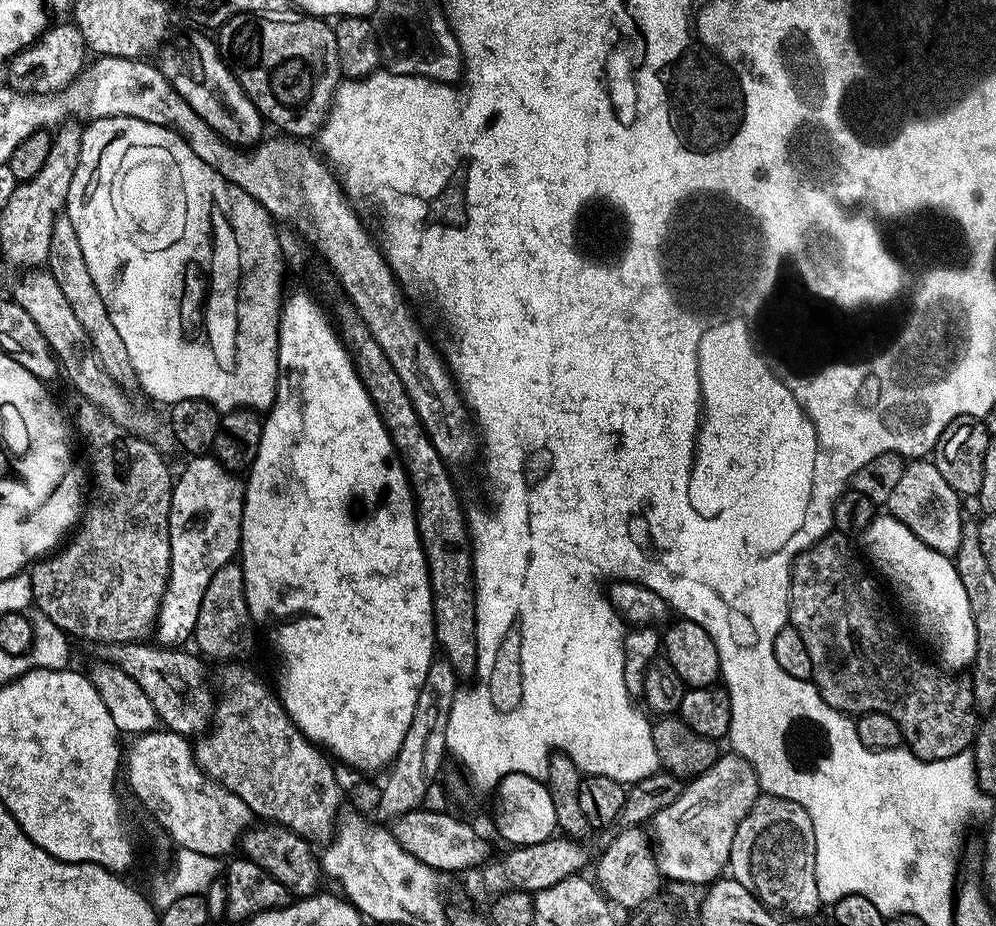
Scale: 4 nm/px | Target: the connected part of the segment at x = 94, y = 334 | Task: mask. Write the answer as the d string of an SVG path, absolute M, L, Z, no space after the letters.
M67 214L56 217L54 222L54 234L50 234L50 250L46 261L46 270L58 282L62 294L66 294L66 302L70 302L70 310L74 310L82 330L88 335L88 342L92 345L92 352L98 358L98 362L118 382L121 388L132 390L137 387L136 371L130 362L130 353L126 351L126 345L122 337L110 322L110 314L106 314L106 302L102 302L102 294L98 294L98 286L94 286L94 278L90 278L90 269L86 266L86 257L82 255L82 245L78 243L78 234L74 226L70 226L70 218Z

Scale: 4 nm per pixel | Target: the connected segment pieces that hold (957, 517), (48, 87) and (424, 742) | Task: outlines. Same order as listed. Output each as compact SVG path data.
M916 458L905 463L902 479L894 485L894 491L890 493L886 508L891 516L898 518L902 526L910 526L926 546L938 550L943 556L955 557L958 546L962 542L966 517L960 509L962 497L938 474L936 465L928 458Z
M53 23L36 43L12 57L7 65L7 87L16 92L27 92L30 96L48 96L51 92L61 92L84 71L90 56L89 46L75 23L67 23Z
M443 658L435 659L427 671L426 681L418 692L413 721L406 732L402 746L389 767L386 782L381 785L380 804L373 817L385 824L391 823L402 813L421 807L428 785L435 781L436 770L447 755L446 734L451 729L450 718L456 698L459 679L456 671Z

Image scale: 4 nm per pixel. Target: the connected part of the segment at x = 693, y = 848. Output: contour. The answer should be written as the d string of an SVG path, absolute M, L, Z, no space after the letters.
M735 754L717 755L710 767L700 776L693 776L681 787L678 798L666 806L650 821L650 832L656 840L654 855L661 877L665 881L693 886L707 886L729 867L730 850L734 846L734 834L742 818L754 806L762 794L760 779L746 762Z

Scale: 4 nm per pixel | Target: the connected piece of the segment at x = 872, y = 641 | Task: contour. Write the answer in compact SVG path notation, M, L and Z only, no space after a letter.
M829 531L817 544L811 544L792 561L788 618L791 627L802 634L802 642L806 642L806 651L810 653L812 683L824 701L839 712L890 714L890 718L894 718L902 730L904 744L920 760L945 760L954 758L954 754L969 751L978 731L978 709L972 700L971 683L964 678L943 680L935 663L927 664L908 648L884 648L888 640L888 624L884 621L883 610L876 608L876 584L872 580L860 580L856 584L856 571L860 564L852 557L848 540L849 537L843 532Z

